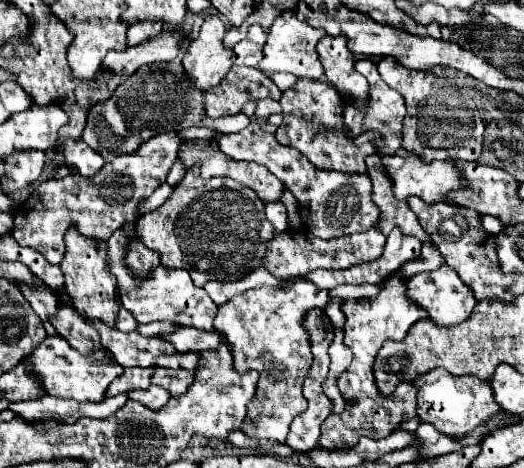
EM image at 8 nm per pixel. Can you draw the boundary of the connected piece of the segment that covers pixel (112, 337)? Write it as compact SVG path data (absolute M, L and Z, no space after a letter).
M94 322L104 348L112 352L114 360L124 368L152 368L156 366L156 358L162 354L176 354L176 348L162 338L146 338L138 332L124 334L120 330L104 330L100 322Z

